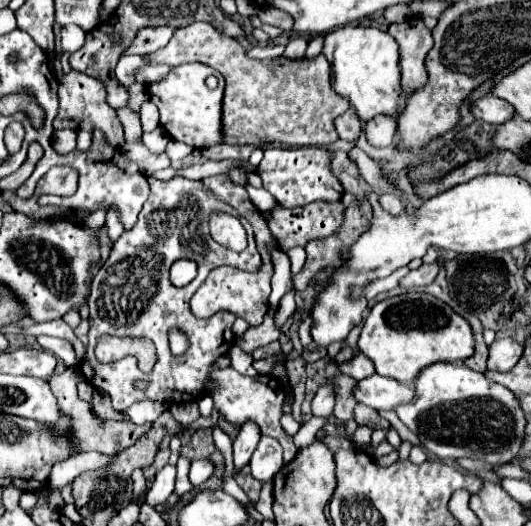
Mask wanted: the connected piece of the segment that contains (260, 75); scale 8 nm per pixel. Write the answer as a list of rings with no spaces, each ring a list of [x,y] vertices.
[[[194,21],[178,29],[166,47],[146,55],[150,65],[178,67],[184,63],[204,63],[222,73],[226,79],[222,101],[222,129],[228,145],[264,145],[276,143],[282,147],[318,145],[326,147],[338,141],[334,119],[342,115],[350,101],[340,97],[332,85],[332,69],[324,55],[314,59],[250,59],[244,47],[212,25]]]

